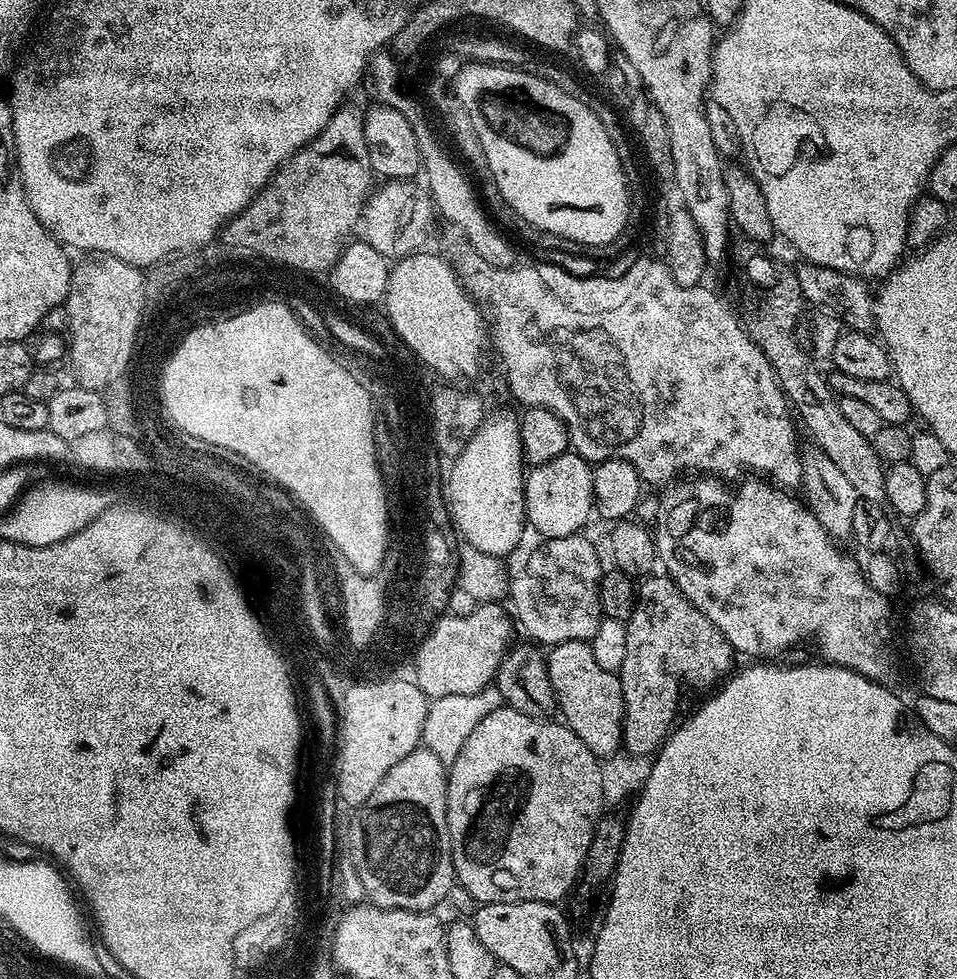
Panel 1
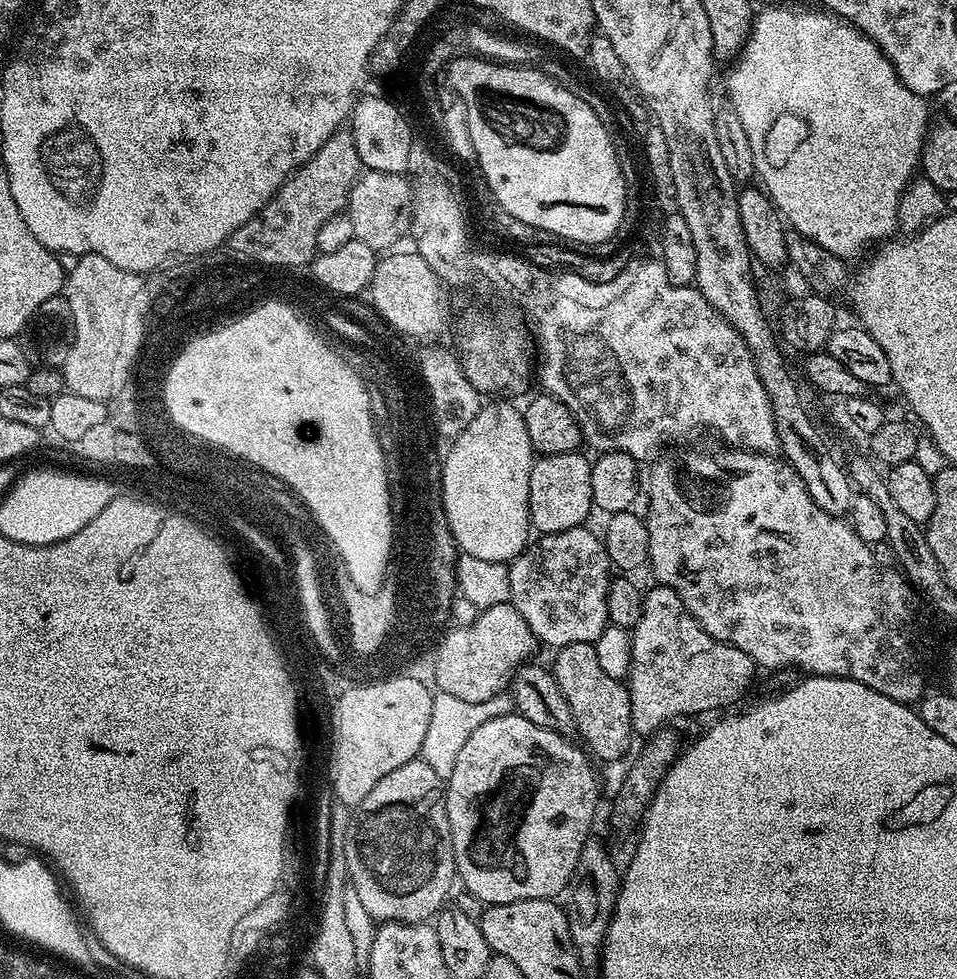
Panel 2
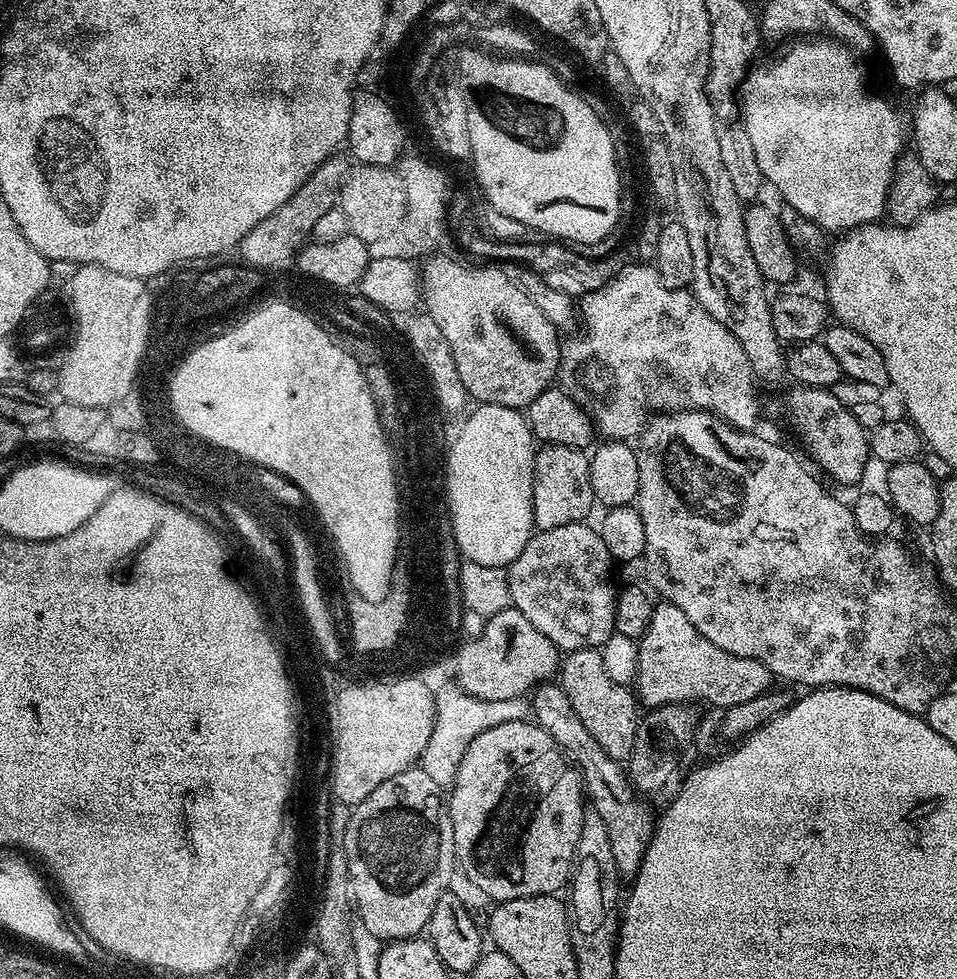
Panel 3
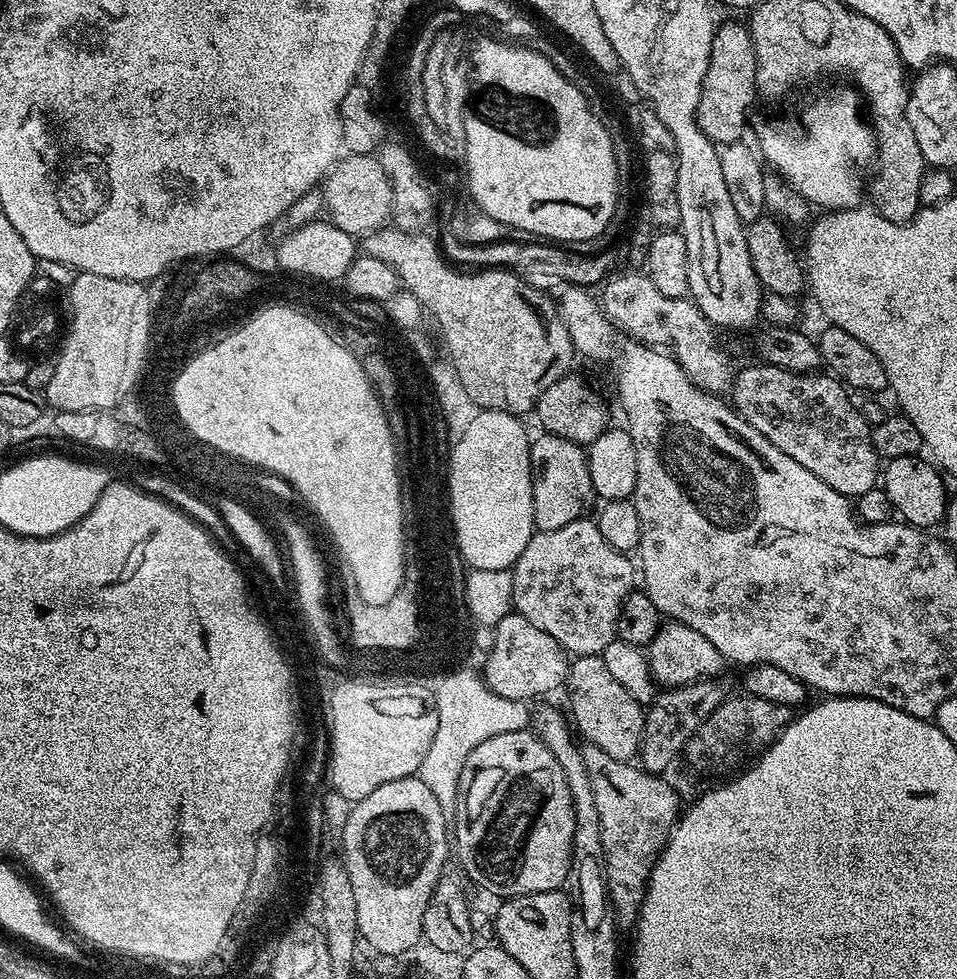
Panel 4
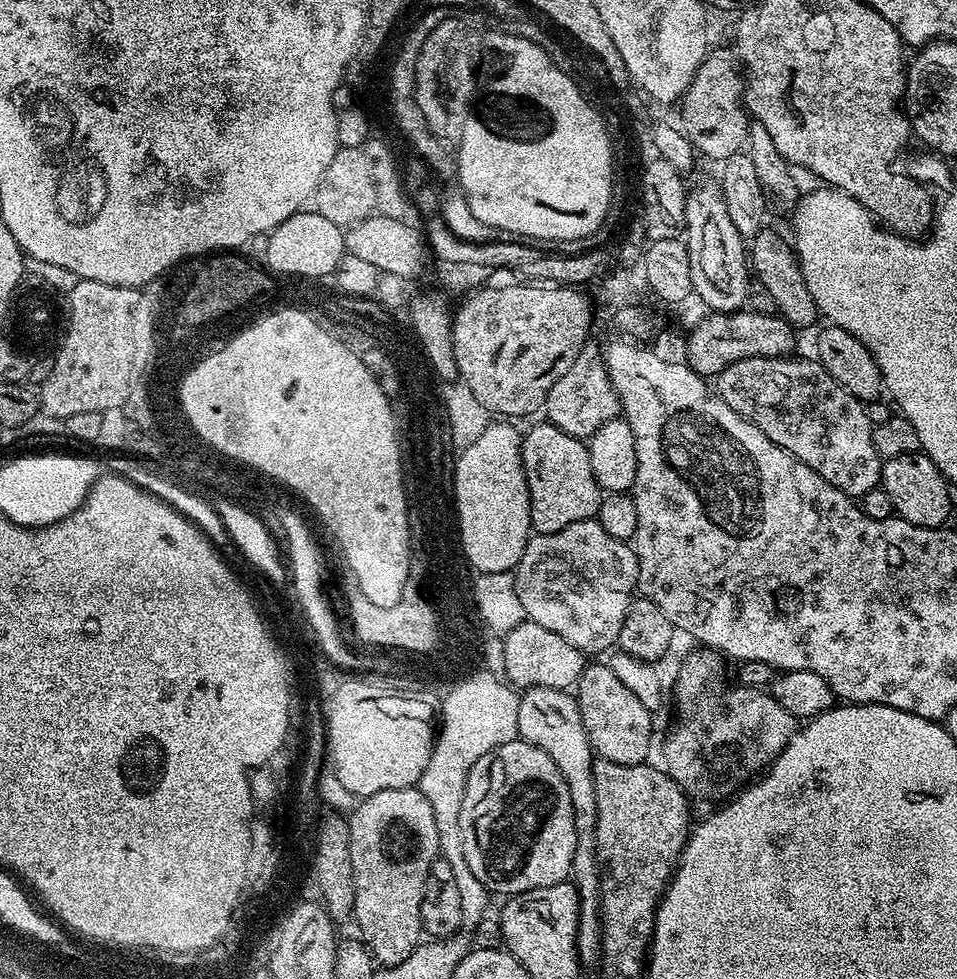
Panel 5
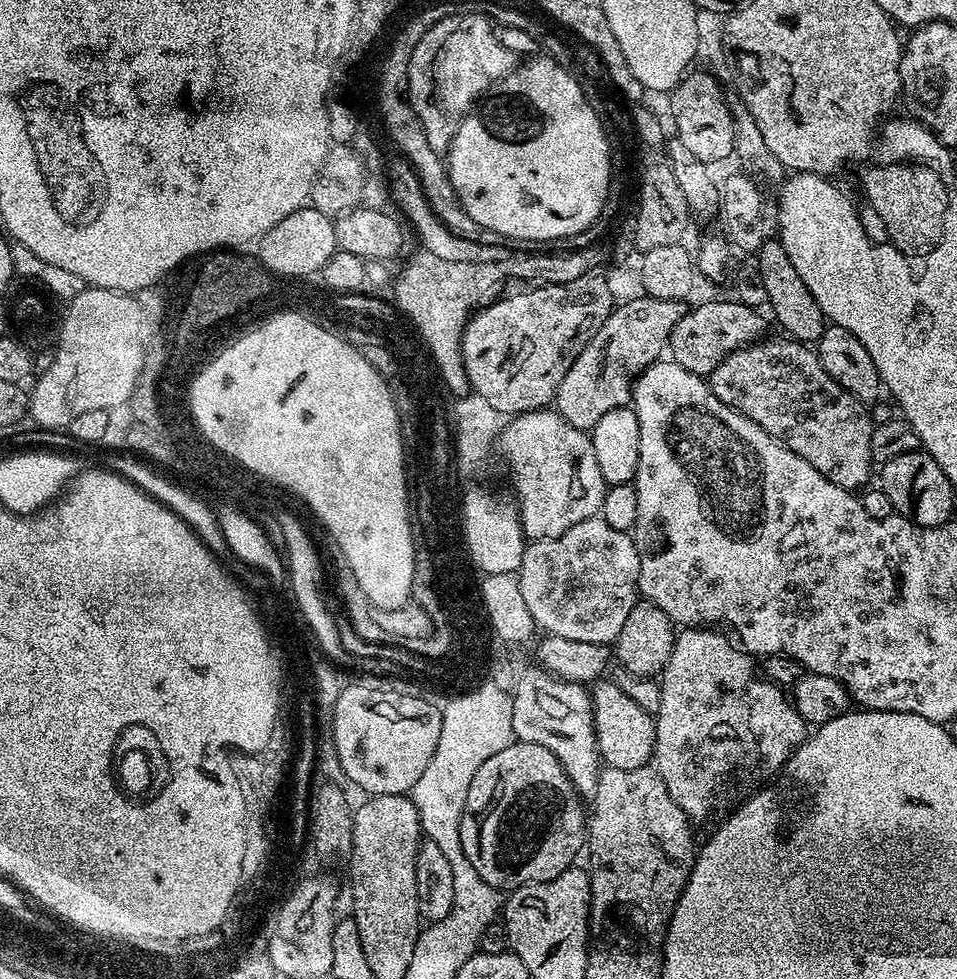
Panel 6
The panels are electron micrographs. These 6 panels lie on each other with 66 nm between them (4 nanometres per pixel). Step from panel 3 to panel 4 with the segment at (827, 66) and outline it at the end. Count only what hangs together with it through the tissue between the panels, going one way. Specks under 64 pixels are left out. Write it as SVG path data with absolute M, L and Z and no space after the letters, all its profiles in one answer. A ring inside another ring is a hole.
M852 86L847 87L814 101L804 112L804 129L801 132L792 132L786 124L764 124L760 128L758 152L763 163L775 175L783 176L789 184L792 184L794 190L798 190L798 194L808 200L809 205L816 207L817 204L820 210L861 207L860 191L863 188L865 191L866 188L864 167L867 164L869 167L876 159L875 131L862 111L862 100L857 89Z

